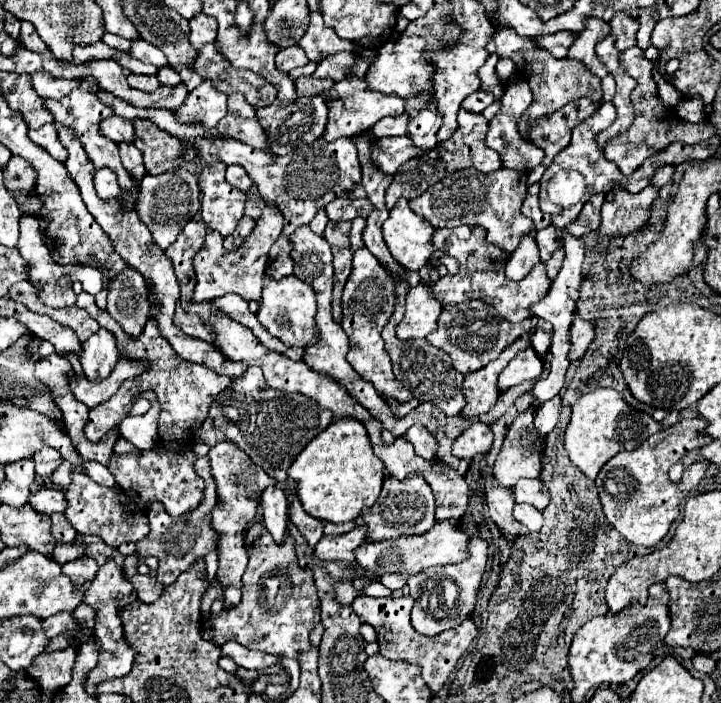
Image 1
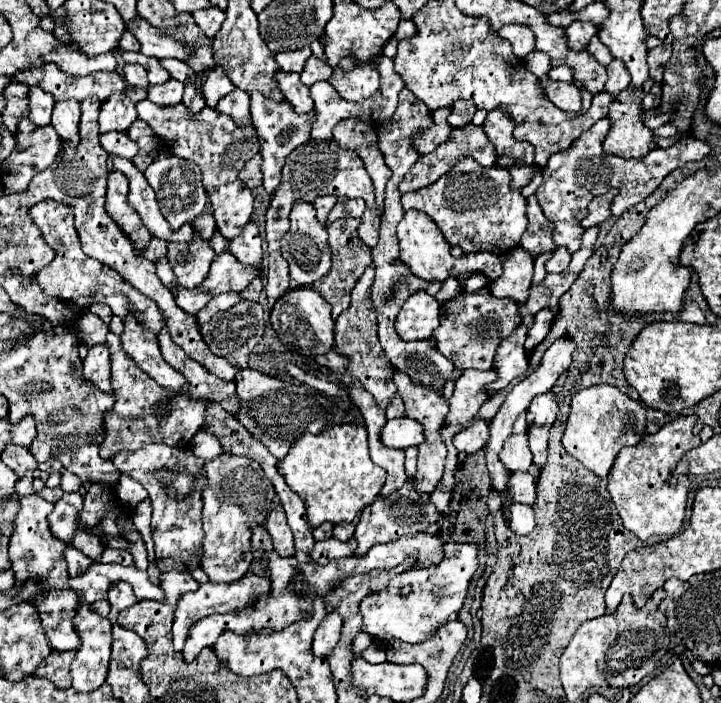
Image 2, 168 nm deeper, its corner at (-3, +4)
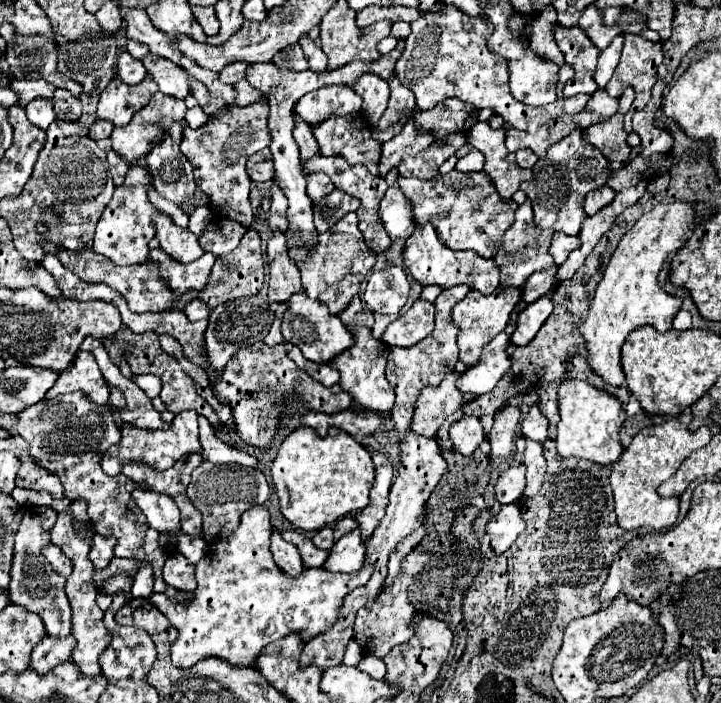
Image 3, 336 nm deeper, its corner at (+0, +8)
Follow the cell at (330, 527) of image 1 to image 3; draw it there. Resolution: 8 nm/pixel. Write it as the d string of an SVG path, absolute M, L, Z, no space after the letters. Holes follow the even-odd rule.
M347 515L346 517L338 520L336 527L334 527L334 541L338 541L340 537L344 537L346 533L354 531L354 529L356 529L357 527L358 523L356 519L351 515Z

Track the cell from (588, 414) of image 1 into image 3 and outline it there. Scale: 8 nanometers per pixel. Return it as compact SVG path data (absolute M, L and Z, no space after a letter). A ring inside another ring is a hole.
M562 381L558 387L558 453L562 457L580 457L602 465L612 465L620 455L620 429L624 425L622 403L586 381Z

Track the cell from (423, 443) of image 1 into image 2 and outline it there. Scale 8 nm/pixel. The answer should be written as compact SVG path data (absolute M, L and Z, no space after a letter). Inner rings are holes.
M409 417L391 419L381 429L381 441L387 447L405 449L409 445L421 445L425 441L425 433L423 433L423 427Z

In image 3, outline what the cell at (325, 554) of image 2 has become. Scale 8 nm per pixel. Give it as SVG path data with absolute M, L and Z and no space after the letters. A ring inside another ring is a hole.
M294 529L282 531L282 537L284 537L286 541L290 541L292 545L298 547L300 557L302 557L302 563L304 563L306 569L310 569L310 567L320 567L320 565L326 561L326 557L328 557L328 551L318 549L318 547L312 543L312 539L304 537L302 533L298 533L298 531L294 531Z

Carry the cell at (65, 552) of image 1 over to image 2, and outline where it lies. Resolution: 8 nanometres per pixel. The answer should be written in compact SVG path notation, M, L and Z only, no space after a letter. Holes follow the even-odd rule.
M75 531L75 535L71 537L71 541L67 543L79 551L83 551L89 559L97 561L97 557L101 557L101 539L99 537L93 537L91 533L81 533L81 531Z

